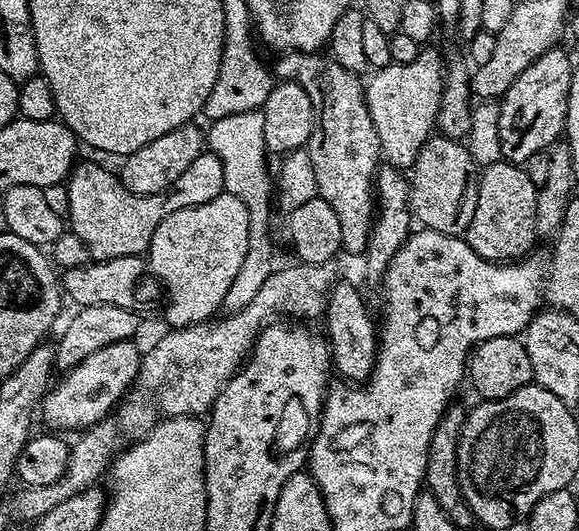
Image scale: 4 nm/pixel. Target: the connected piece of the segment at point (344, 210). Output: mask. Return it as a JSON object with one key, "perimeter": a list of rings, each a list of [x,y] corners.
{"perimeter":[[[286,52],[272,70],[279,79],[288,82],[298,82],[304,92],[308,92],[308,100],[312,100],[314,109],[314,127],[310,133],[308,151],[312,169],[315,172],[318,185],[317,197],[324,199],[331,206],[332,212],[340,219],[340,240],[345,253],[361,255],[368,244],[370,229],[374,227],[376,213],[376,175],[380,169],[382,149],[380,136],[376,136],[376,124],[372,124],[372,116],[368,112],[366,91],[361,77],[348,68],[340,68],[334,59],[322,52],[303,54],[301,52]]]}

